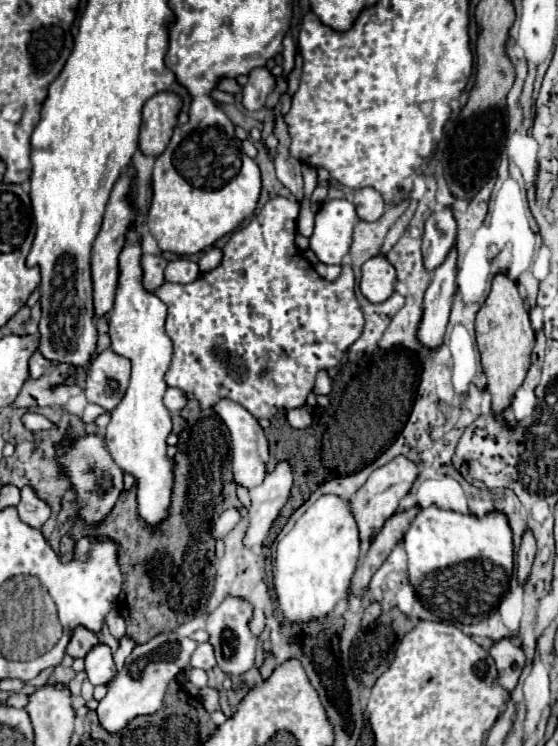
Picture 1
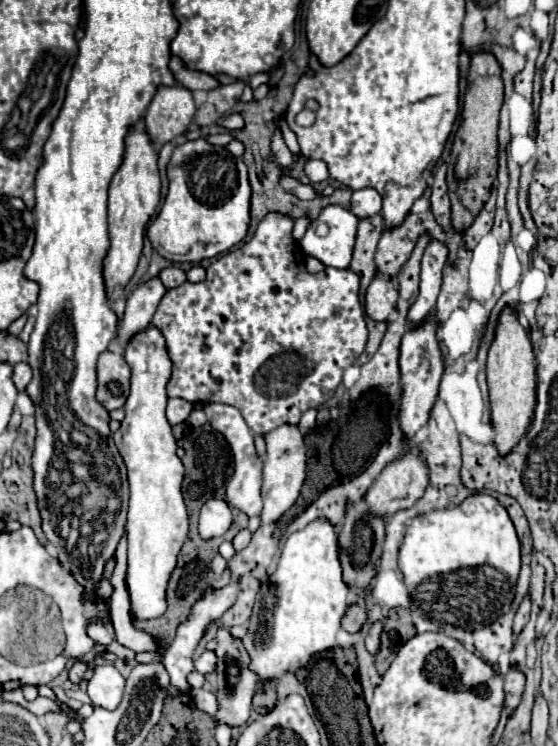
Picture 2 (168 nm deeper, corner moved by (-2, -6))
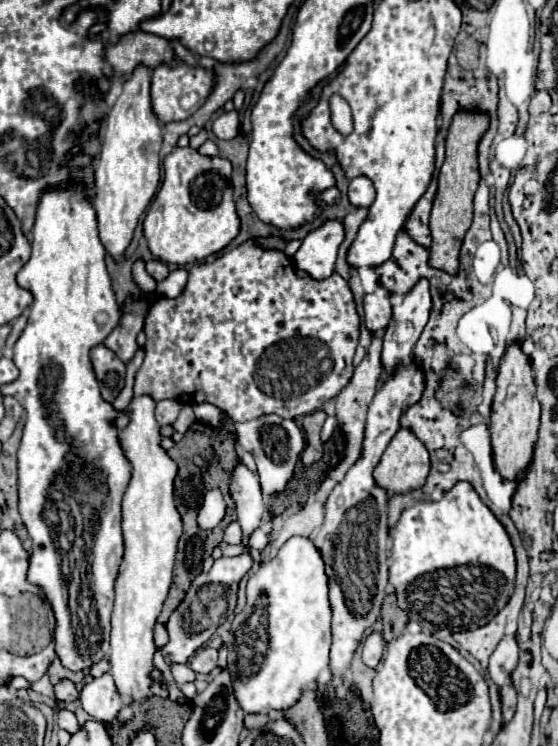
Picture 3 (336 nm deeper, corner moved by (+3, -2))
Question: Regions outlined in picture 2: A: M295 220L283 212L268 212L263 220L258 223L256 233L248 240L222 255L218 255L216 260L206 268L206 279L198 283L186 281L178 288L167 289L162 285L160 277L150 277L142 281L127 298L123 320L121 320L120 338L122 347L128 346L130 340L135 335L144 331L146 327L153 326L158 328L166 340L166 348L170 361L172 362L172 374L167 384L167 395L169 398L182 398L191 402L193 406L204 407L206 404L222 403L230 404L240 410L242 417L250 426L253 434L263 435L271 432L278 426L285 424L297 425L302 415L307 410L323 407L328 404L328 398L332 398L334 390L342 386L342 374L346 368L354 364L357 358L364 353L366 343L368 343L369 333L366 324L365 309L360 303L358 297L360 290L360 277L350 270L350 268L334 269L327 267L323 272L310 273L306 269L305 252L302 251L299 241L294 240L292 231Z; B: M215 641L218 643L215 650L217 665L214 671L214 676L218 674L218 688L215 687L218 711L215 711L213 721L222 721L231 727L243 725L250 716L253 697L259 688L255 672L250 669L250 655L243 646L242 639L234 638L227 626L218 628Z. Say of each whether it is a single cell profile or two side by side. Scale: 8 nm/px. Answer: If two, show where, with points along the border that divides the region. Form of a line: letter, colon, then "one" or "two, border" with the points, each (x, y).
A: two, border (167, 289), (157, 303), (151, 319), (151, 325)
B: one

